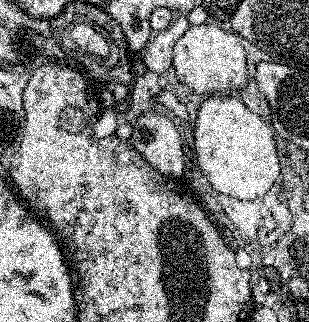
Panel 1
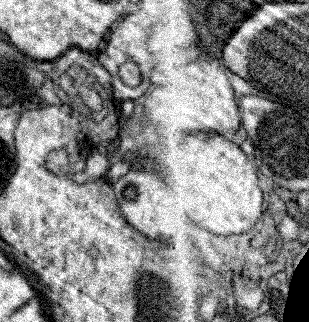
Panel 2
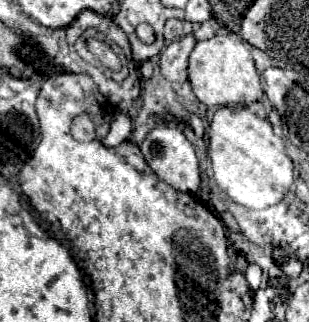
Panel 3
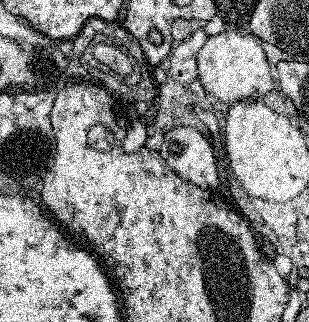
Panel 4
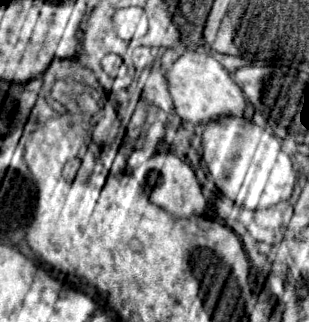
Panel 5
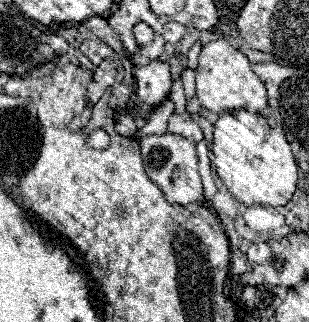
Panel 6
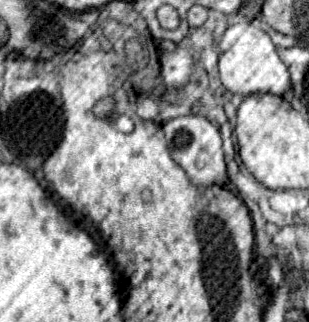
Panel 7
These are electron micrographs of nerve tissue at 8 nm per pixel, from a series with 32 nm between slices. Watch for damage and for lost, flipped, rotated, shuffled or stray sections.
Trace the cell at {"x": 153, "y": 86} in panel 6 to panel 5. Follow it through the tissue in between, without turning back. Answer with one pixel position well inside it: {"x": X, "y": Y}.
{"x": 133, "y": 113}

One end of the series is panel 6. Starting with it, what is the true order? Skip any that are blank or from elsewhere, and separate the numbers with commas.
6, 7, 5, 2, 3, 4, 1

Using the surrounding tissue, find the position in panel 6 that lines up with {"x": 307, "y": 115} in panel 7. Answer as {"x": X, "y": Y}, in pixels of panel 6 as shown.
{"x": 283, "y": 131}

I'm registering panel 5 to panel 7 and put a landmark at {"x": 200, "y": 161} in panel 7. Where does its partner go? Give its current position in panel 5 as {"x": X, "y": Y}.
{"x": 178, "y": 198}

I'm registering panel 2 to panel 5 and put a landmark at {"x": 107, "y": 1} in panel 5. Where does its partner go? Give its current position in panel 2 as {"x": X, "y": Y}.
{"x": 145, "y": 11}

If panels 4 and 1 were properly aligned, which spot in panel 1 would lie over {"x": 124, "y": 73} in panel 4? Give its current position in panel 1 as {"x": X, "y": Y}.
{"x": 101, "y": 58}

